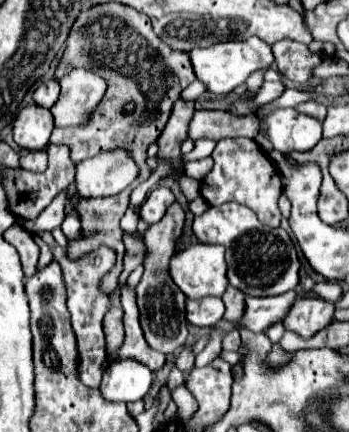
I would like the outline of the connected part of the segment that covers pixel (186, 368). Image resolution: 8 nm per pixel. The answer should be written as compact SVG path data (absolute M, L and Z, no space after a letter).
M186 347L178 357L176 357L176 367L184 373L184 381L188 381L190 369L194 365L194 353L190 353L190 347Z

